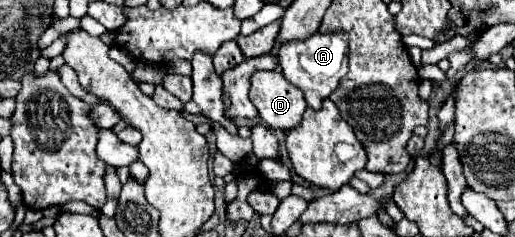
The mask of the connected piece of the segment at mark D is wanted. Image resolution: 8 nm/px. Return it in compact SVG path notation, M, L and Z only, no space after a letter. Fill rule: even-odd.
M258 70L250 76L250 102L272 130L298 126L306 110L302 90L286 82L278 70Z

